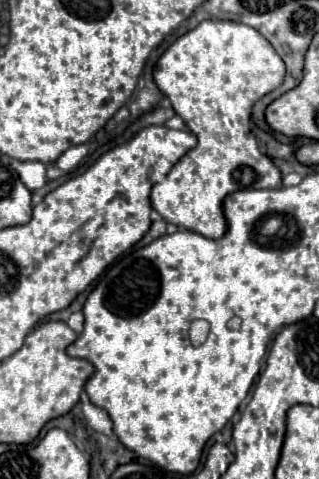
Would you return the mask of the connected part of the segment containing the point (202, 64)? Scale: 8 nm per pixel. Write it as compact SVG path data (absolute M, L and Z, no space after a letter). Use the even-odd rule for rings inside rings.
M204 20L194 30L180 36L168 50L160 56L154 82L164 96L168 96L176 114L184 120L184 124L198 138L198 144L184 154L166 178L152 186L150 202L152 208L166 220L176 224L178 228L186 228L198 232L206 238L222 238L226 232L226 220L222 212L222 200L226 194L242 190L242 188L278 188L282 182L280 170L274 162L260 152L258 142L252 134L250 112L254 102L258 102L264 94L276 90L284 82L286 66L272 44L252 26L234 22L234 20Z

